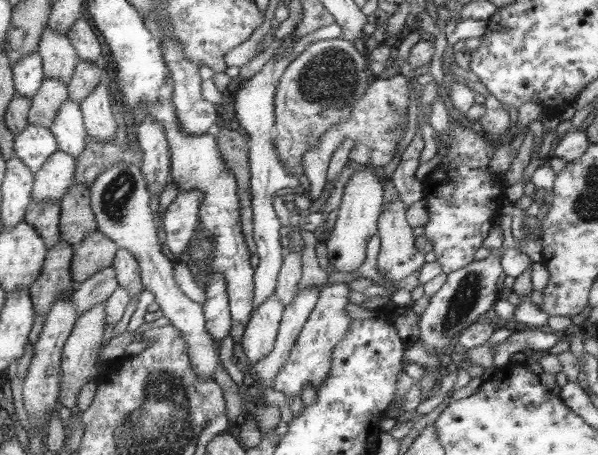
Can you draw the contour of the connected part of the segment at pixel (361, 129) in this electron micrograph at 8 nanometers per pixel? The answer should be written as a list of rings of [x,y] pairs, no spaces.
[[[396,74],[385,79],[375,78],[374,83],[370,84],[362,99],[355,102],[353,109],[348,111],[349,120],[335,125],[319,140],[317,147],[303,156],[301,166],[303,166],[303,174],[310,182],[307,195],[311,205],[323,194],[323,189],[328,184],[326,173],[330,160],[345,138],[353,139],[355,144],[349,154],[349,161],[361,165],[373,165],[373,167],[384,167],[392,161],[395,145],[401,139],[397,125],[401,125],[403,121],[408,122],[403,115],[408,112],[410,102],[409,86],[404,75]]]

